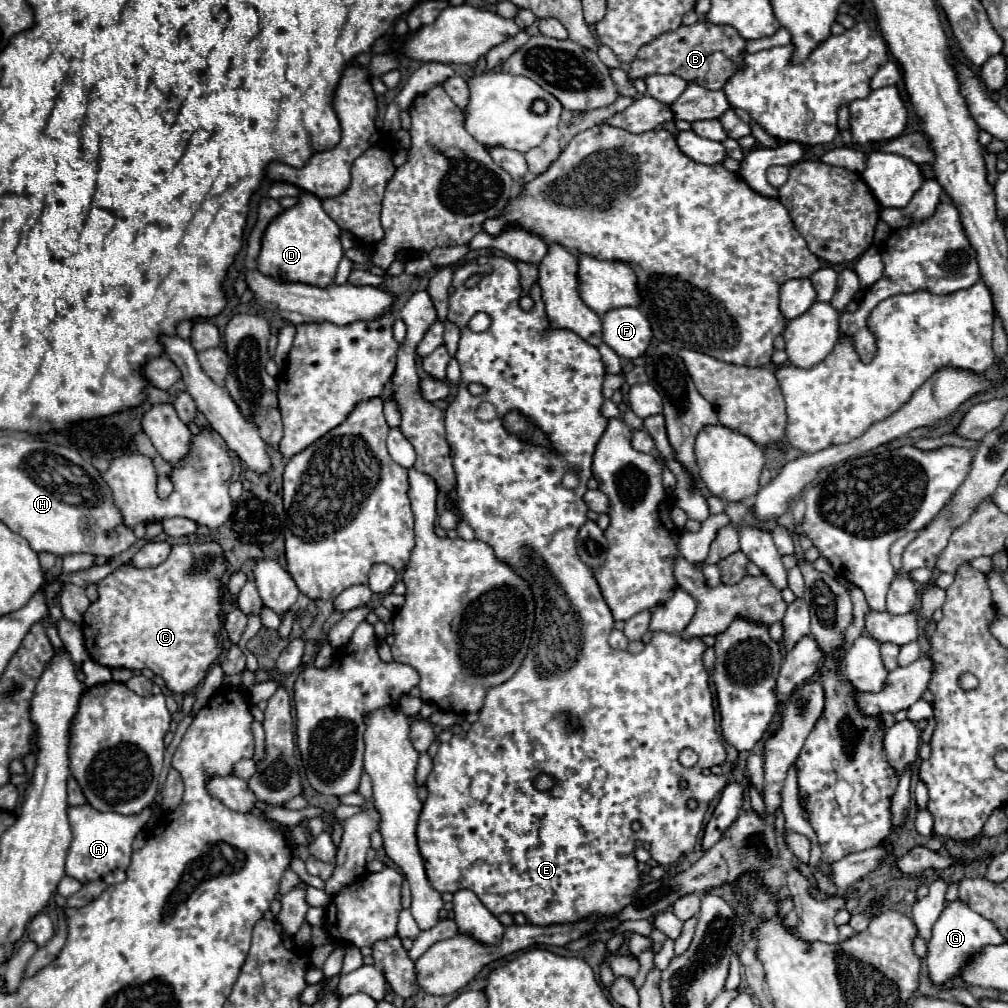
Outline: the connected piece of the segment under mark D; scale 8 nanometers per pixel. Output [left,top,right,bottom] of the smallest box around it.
[257,192,341,288]

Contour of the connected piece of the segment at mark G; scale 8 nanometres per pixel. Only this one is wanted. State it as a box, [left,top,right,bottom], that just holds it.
[927,898,1005,986]

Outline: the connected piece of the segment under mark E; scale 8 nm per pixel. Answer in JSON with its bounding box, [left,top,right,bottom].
[417,256,727,932]

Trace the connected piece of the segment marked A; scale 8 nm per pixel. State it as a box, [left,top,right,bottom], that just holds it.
[65,804,151,882]

